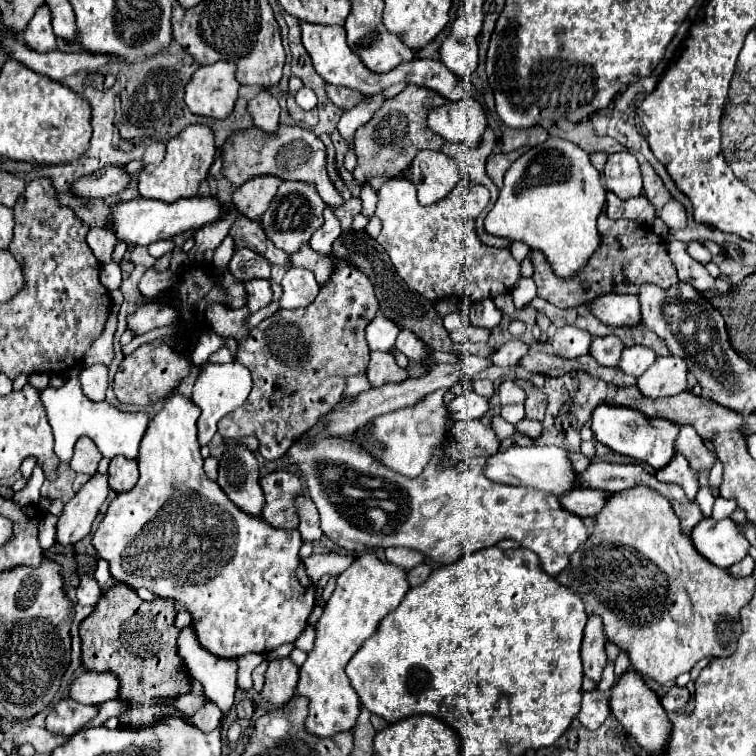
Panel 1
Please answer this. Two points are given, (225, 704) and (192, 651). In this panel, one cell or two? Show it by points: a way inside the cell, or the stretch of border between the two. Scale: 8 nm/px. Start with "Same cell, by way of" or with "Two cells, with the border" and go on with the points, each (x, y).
Same cell, by way of (209, 678)

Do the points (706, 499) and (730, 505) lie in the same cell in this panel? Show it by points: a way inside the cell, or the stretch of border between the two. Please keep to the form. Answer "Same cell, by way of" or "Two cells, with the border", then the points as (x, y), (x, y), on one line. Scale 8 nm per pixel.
Two cells, with the border (710, 518), (711, 513), (713, 513), (713, 505), (715, 504), (716, 499)

